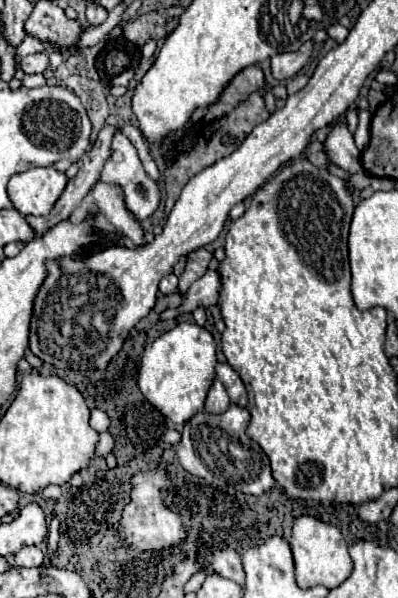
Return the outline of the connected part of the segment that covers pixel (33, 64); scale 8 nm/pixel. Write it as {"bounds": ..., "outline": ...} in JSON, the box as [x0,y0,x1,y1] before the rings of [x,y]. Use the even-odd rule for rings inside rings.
{"bounds":[20,51,48,73],"outline":[[[42,51],[42,53],[34,53],[34,55],[28,55],[20,61],[20,69],[24,73],[44,73],[48,69],[48,53]]]}

